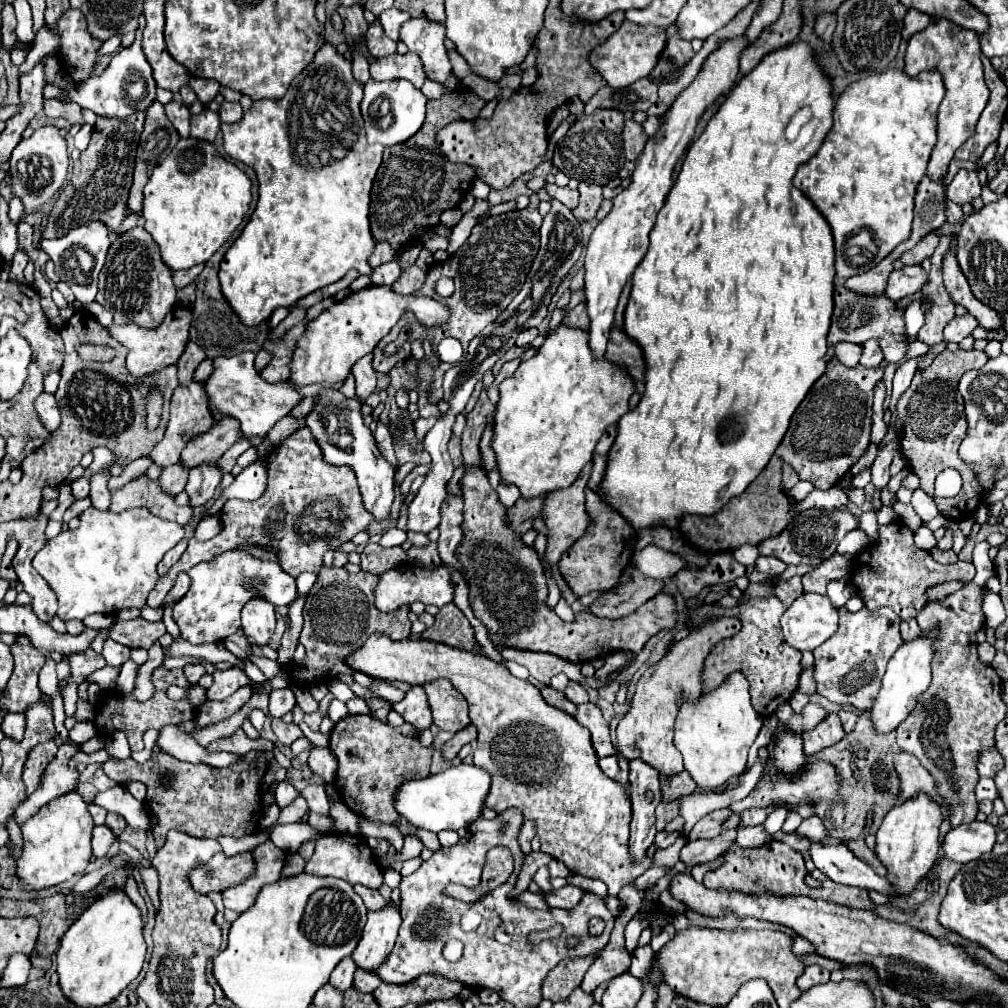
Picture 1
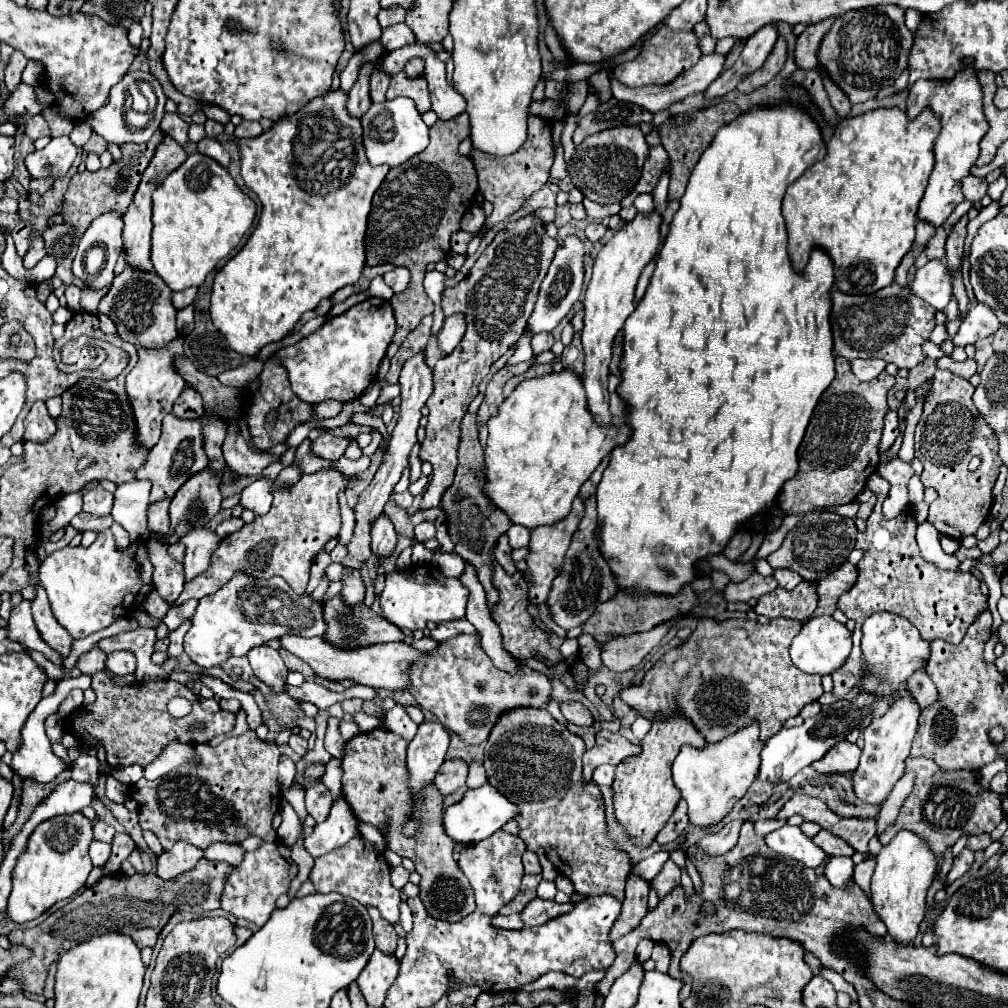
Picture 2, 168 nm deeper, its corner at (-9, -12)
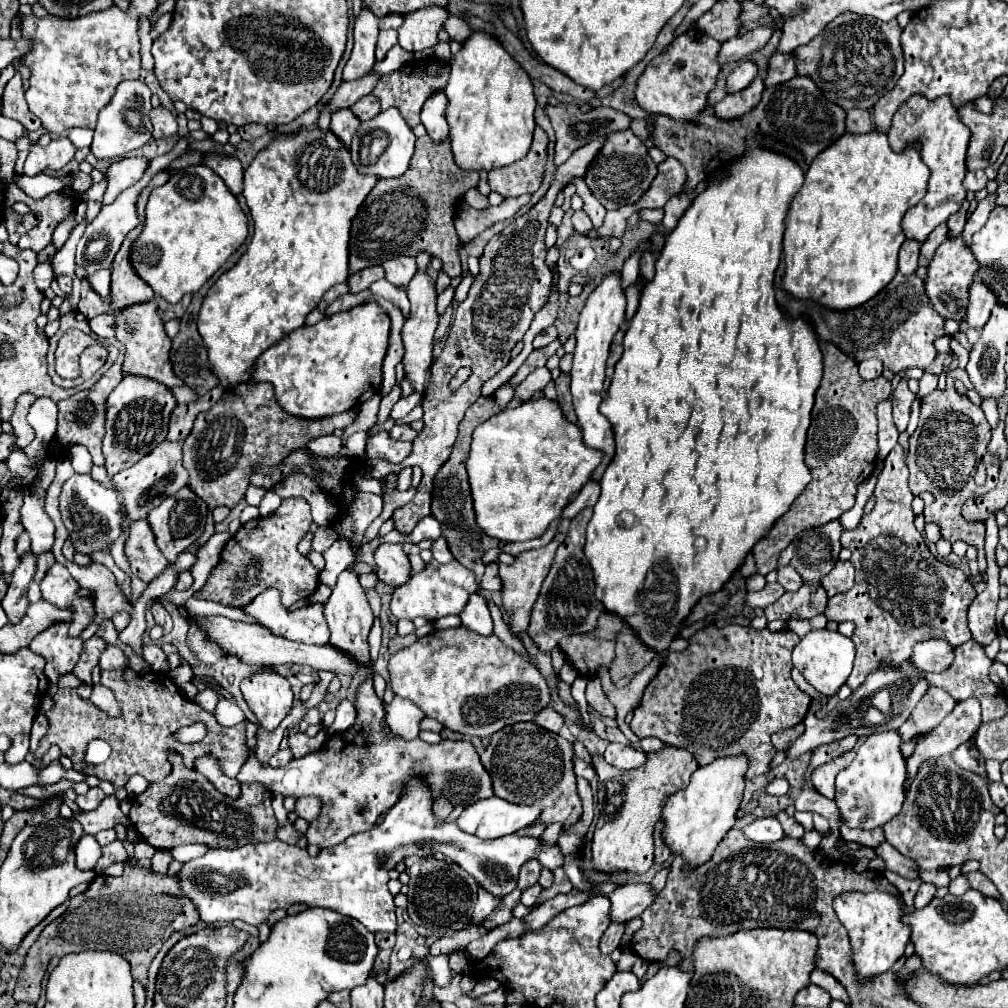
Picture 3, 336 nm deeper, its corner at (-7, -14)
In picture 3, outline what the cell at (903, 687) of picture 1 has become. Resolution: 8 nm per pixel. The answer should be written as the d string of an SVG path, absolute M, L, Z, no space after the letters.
M898 732L874 734L858 748L852 764L836 776L836 798L834 800L836 800L838 810L840 810L840 820L846 822L850 828L872 830L872 828L884 826L900 812L902 802L904 802L902 784L906 780L906 758L900 754L900 744L902 744L902 738L898 736Z

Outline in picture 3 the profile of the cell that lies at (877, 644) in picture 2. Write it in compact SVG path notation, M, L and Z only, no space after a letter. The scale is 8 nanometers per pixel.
M926 640L914 646L914 656L910 660L924 672L942 672L952 664L954 648L946 644L946 640Z

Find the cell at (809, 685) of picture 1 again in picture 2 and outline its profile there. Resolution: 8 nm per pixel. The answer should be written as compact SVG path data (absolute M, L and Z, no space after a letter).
M870 476L866 482L866 488L870 488L878 502L868 518L868 530L864 534L858 534L856 548L866 550L864 558L858 562L858 580L856 584L842 594L838 600L838 608L848 616L856 620L856 630L852 632L852 652L844 666L840 670L832 672L834 688L832 694L836 698L844 698L854 684L858 682L862 674L862 652L860 652L860 624L864 618L876 614L876 612L894 612L898 616L908 618L914 622L918 630L924 630L924 640L932 642L936 638L942 638L950 644L958 644L966 628L974 622L976 614L982 612L986 604L986 596L980 590L980 580L972 572L950 572L950 570L940 570L934 564L926 562L920 556L920 548L916 544L916 520L914 516L906 510L900 516L886 520L882 514L882 502L890 490L890 484L882 476Z

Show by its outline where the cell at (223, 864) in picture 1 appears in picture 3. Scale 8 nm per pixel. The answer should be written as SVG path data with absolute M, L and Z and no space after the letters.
M124 866L124 874L118 878L96 876L84 894L70 900L68 910L44 928L26 956L26 964L20 972L14 1000L36 1004L40 998L40 982L46 974L48 962L54 956L66 956L82 950L110 950L124 956L132 968L134 980L144 988L148 984L148 966L160 952L164 942L178 930L194 926L198 912L188 898L180 894L178 876L154 874L140 866Z

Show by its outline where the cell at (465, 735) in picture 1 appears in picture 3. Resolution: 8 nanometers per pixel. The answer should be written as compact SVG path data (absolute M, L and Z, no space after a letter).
M440 796L440 798L434 802L432 812L434 812L434 818L438 818L438 820L446 820L446 816L452 812L452 804L450 804L448 800L444 800L444 796Z

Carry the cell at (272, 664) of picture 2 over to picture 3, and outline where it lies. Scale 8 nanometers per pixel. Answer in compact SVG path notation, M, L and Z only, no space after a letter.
M270 668L250 674L240 684L242 696L254 712L260 728L274 730L292 708L292 690L288 680L272 672Z

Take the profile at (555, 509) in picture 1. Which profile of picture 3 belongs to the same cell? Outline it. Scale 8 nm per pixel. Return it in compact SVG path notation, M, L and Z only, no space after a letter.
M562 520L562 522L560 522L560 528L558 528L558 532L556 532L556 536L554 536L554 540L552 540L548 546L518 554L512 566L500 564L502 606L504 606L504 610L510 614L508 626L510 626L510 632L514 632L516 636L528 628L530 610L532 610L532 606L534 606L534 602L536 602L536 598L538 598L538 594L540 594L540 586L542 586L544 578L548 576L548 570L550 570L552 560L554 560L554 552L556 552L556 548L560 546L560 542L564 542L564 538L566 538L568 526L570 526L570 520Z

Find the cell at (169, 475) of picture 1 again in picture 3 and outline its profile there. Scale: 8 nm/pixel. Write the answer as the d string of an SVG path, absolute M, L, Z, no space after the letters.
M138 520L130 524L130 534L124 544L124 554L130 562L130 570L142 582L154 580L168 564L162 552L156 548L154 534L146 520Z

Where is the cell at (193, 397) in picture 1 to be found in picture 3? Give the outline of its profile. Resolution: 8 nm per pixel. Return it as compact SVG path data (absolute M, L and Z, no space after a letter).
M168 440L158 444L148 456L144 456L132 468L126 468L112 478L112 484L120 492L122 506L126 508L128 518L132 522L148 518L150 510L160 506L166 498L174 496L182 486L186 486L186 482L188 472L182 466L182 442L168 442Z

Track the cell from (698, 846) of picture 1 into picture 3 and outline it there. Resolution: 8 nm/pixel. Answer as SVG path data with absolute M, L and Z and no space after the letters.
M628 884L616 888L608 898L612 902L612 922L630 922L640 916L656 896L646 884Z

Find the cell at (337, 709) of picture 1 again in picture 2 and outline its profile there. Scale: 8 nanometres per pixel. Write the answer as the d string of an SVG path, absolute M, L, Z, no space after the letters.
M366 712L354 714L354 722L358 724L360 732L370 732L370 730L374 730L374 728L380 728L378 718L376 718L376 716L370 716L370 714L366 714Z

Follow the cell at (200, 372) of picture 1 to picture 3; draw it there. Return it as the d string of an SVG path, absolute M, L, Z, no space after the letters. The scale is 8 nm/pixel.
M376 302L354 306L346 312L326 316L314 326L290 332L286 340L270 346L256 362L252 378L270 382L278 406L302 420L320 420L346 412L378 394L382 384L382 362L388 348L390 318Z

